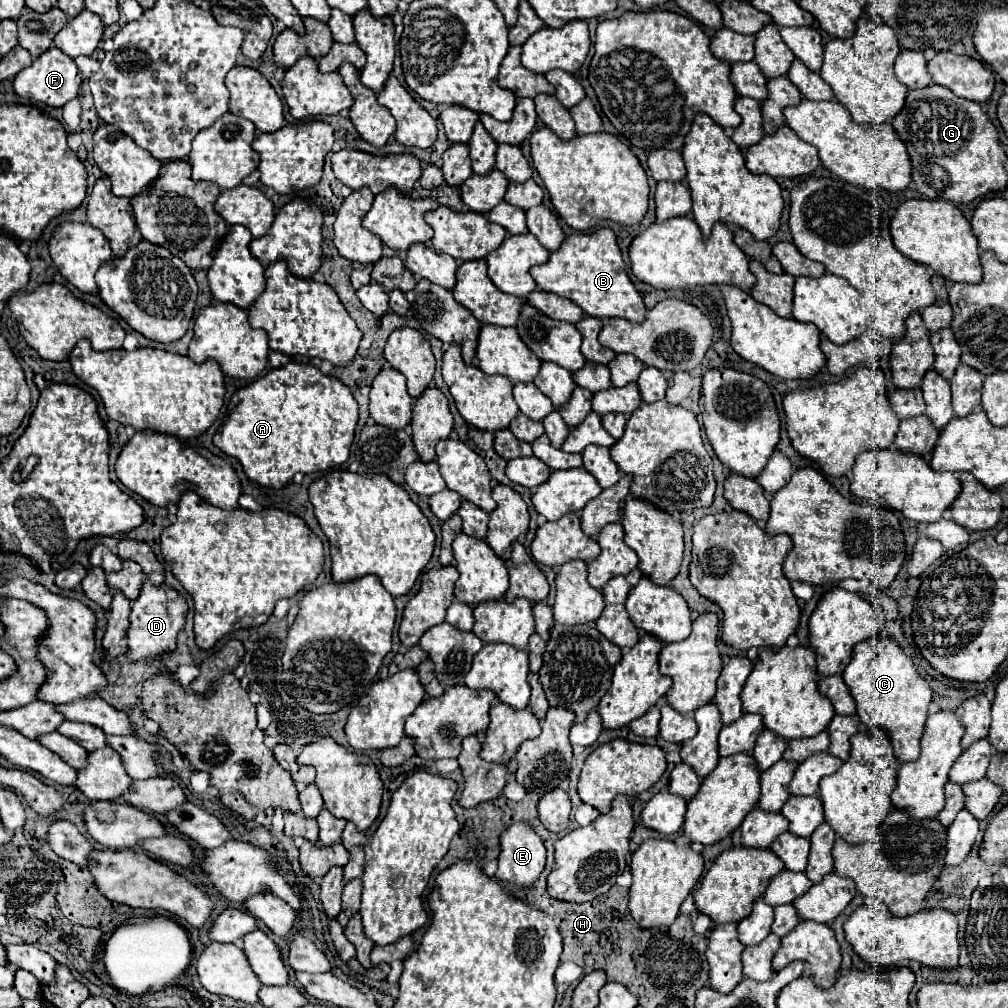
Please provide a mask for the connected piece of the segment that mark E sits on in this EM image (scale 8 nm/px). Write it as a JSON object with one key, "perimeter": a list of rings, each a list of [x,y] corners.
{"perimeter":[[[525,823],[511,825],[501,835],[501,855],[497,867],[497,881],[505,887],[515,885],[529,889],[545,869],[545,847],[541,837]]]}

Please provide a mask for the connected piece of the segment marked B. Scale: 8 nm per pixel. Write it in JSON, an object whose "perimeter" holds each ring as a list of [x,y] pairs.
{"perimeter":[[[607,227],[567,237],[561,247],[551,253],[545,265],[531,269],[531,275],[541,291],[573,301],[587,317],[621,317],[633,323],[641,323],[645,319],[647,309],[643,305],[643,297],[637,293],[625,271],[625,261],[617,247],[615,233]]]}

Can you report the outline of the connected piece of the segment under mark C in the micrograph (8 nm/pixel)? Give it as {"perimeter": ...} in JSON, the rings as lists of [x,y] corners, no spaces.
{"perimeter":[[[889,637],[867,639],[853,649],[853,657],[843,671],[843,681],[857,703],[857,715],[867,731],[887,731],[893,755],[899,763],[919,759],[919,741],[931,703],[929,683],[915,671],[913,659]]]}

